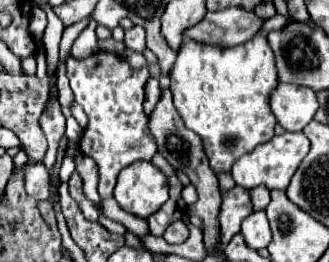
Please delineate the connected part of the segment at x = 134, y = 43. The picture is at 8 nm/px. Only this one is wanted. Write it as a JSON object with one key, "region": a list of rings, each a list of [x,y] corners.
{"region":[[[135,25],[133,29],[127,29],[127,31],[125,31],[125,45],[127,45],[127,49],[133,49],[133,51],[143,53],[143,51],[147,49],[145,39],[147,39],[145,29],[139,27],[139,25]]]}

